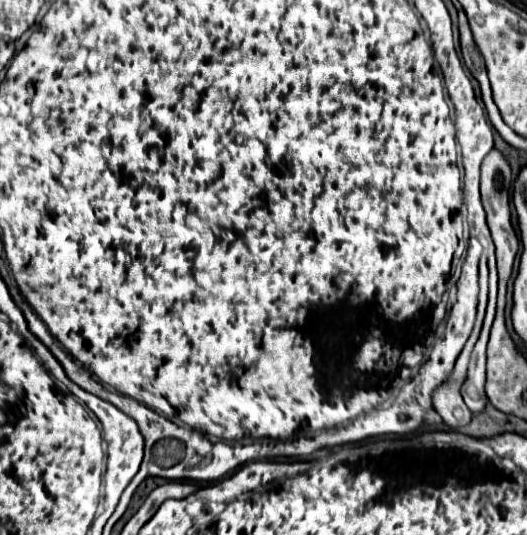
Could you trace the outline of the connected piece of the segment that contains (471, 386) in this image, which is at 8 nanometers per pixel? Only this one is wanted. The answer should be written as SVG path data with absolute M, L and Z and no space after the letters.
M485 318L485 322L483 322L481 336L471 354L469 376L463 382L463 400L473 414L483 412L485 404L487 404L487 396L485 396L483 388L485 388L485 360L487 360L485 348L487 348L487 340L489 340L491 322L493 322L493 318Z

